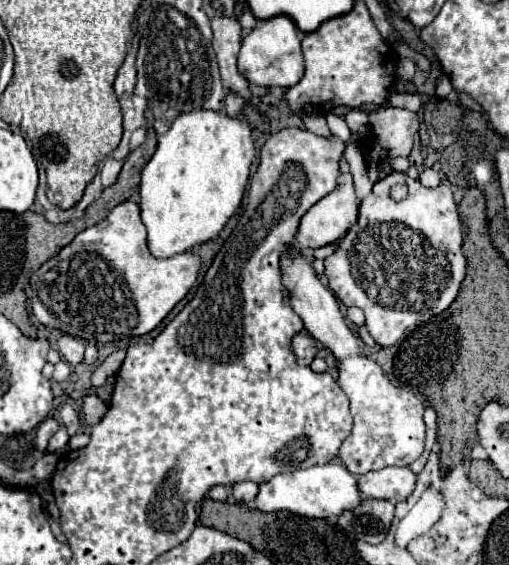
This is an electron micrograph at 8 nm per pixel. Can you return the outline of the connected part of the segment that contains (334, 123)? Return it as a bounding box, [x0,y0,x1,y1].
[327,114,351,142]

